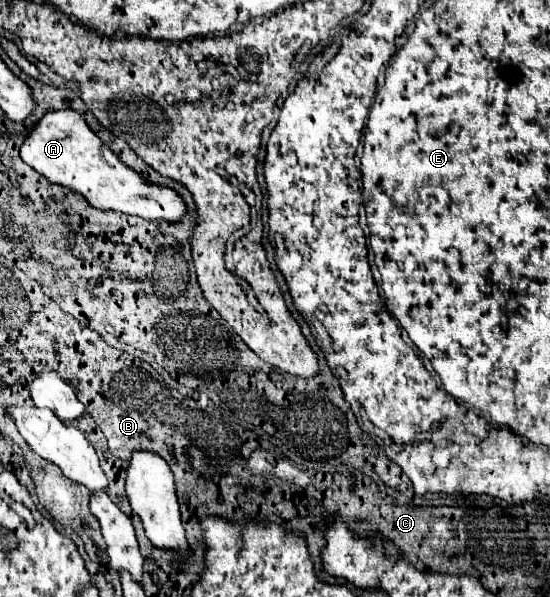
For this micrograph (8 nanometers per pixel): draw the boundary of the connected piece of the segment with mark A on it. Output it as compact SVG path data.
M73 109L47 111L25 137L21 145L21 159L51 183L75 191L77 195L85 197L91 207L101 211L119 211L165 221L175 221L185 213L185 203L173 189L151 185L133 169L123 165Z

